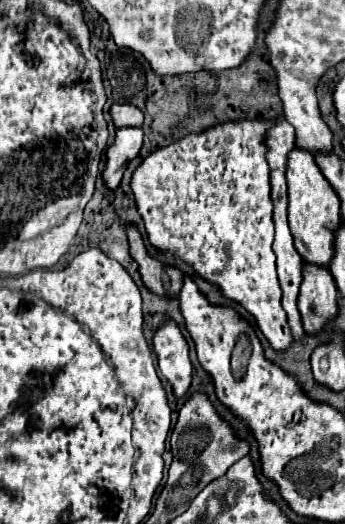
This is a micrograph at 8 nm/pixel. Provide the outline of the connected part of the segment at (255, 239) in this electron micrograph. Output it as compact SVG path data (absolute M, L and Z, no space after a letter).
M240 119L240 121L226 121L226 123L218 123L218 125L212 125L200 133L188 133L186 137L174 141L172 145L168 147L162 147L154 153L150 153L132 173L132 181L130 181L130 187L132 187L132 193L134 193L134 201L136 201L136 207L138 207L138 213L140 217L144 219L144 227L146 227L146 233L148 233L148 241L152 247L156 247L160 253L164 255L172 255L184 263L190 263L194 267L194 271L206 279L208 283L216 285L220 289L220 293L226 297L226 299L232 299L236 303L240 303L258 323L258 329L264 333L264 337L270 341L272 349L282 353L286 351L290 345L292 345L292 333L290 333L290 327L288 327L288 321L286 321L286 311L282 309L280 305L280 297L282 297L282 291L280 291L280 285L278 285L278 277L276 277L276 255L272 251L272 241L274 241L274 223L272 223L272 199L270 199L270 167L268 167L268 161L266 161L266 153L268 153L268 147L264 145L266 141L266 131L274 125L274 121L266 121L266 119Z

